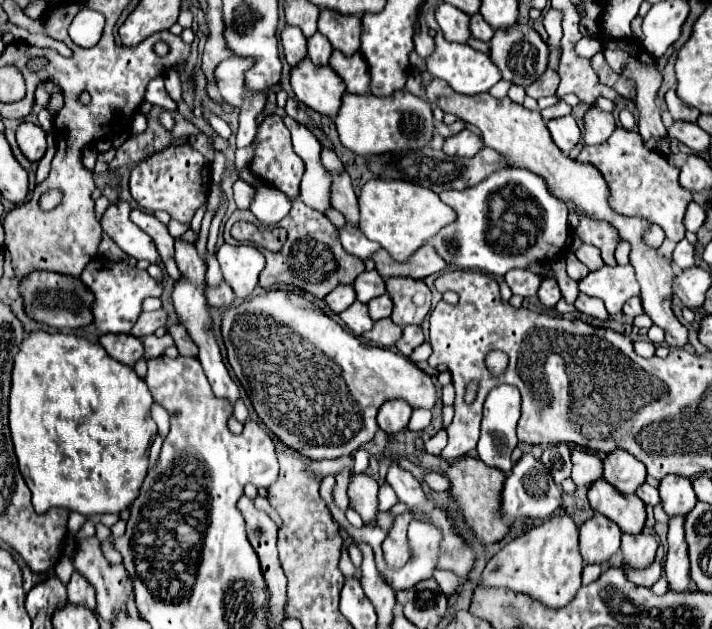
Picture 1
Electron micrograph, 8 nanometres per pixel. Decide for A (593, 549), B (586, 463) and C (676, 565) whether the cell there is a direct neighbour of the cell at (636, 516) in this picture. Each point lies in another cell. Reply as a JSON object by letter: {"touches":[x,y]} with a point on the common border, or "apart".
{"A":{"touches":[610,520]},"B":{"touches":[596,480]},"C":"apart"}

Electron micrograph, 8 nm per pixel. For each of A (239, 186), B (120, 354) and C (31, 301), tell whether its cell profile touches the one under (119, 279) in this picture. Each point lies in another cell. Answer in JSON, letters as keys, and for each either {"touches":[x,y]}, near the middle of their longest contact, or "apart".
{"A":"apart","B":{"touches":[114,333]},"C":{"touches":[93,297]}}

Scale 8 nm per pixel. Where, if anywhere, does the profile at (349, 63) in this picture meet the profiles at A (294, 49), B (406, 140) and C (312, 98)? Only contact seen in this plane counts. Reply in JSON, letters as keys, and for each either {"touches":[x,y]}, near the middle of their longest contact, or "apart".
{"A":"apart","B":{"touches":[357,93]},"C":{"touches":[338,76]}}

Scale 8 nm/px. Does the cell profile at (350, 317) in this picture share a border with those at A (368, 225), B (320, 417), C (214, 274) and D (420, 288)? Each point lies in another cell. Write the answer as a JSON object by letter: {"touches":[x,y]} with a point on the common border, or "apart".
{"A":"apart","B":{"touches":[352,332]},"C":"apart","D":"apart"}

